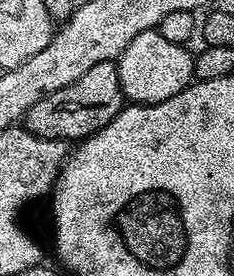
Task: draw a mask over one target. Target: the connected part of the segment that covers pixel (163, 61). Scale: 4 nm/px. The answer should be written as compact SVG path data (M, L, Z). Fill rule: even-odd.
M156 30L136 34L116 61L123 97L130 104L159 104L183 92L194 80L195 53L190 50L185 44L168 42Z

